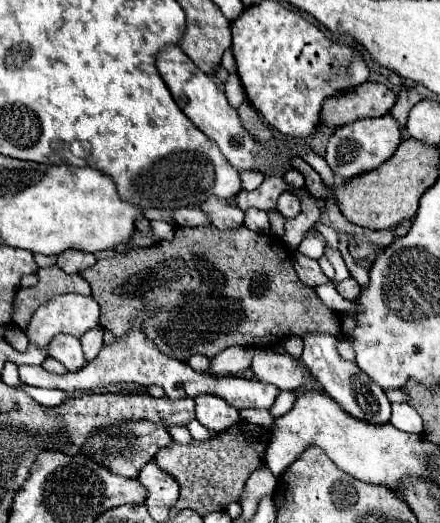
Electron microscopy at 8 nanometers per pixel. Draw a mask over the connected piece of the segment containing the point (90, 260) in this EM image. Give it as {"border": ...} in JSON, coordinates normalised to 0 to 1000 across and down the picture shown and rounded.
{"border":[[[145,480],[127,495],[132,495],[132,511],[150,522],[182,522],[186,514],[200,514],[218,503],[218,491],[191,480]]]}

